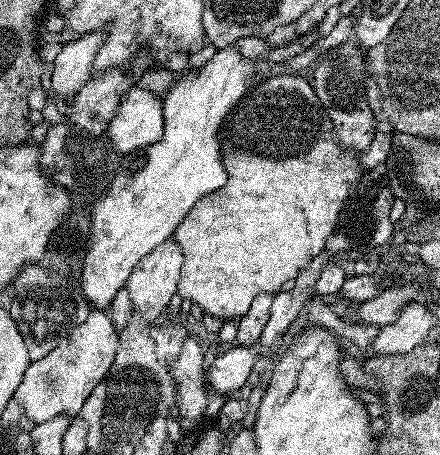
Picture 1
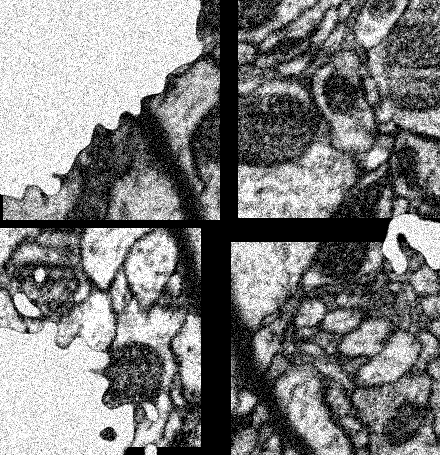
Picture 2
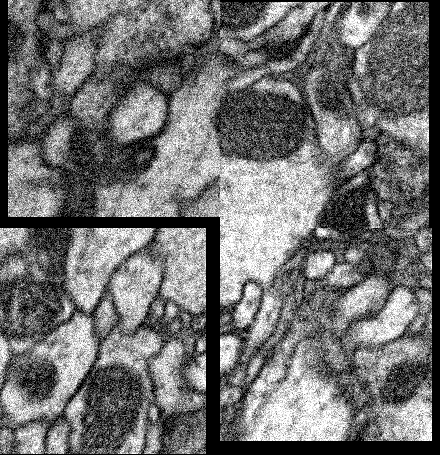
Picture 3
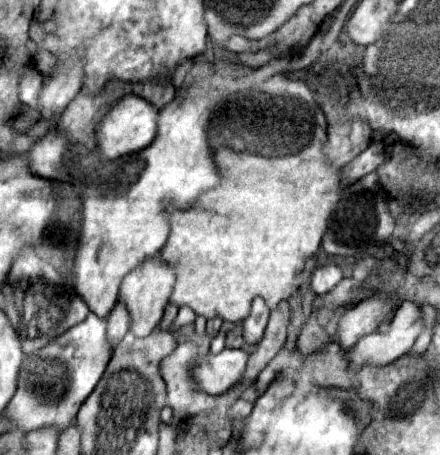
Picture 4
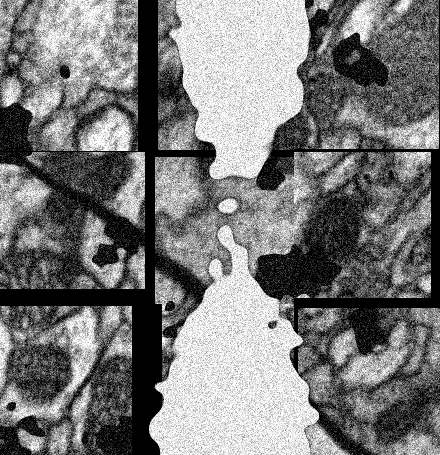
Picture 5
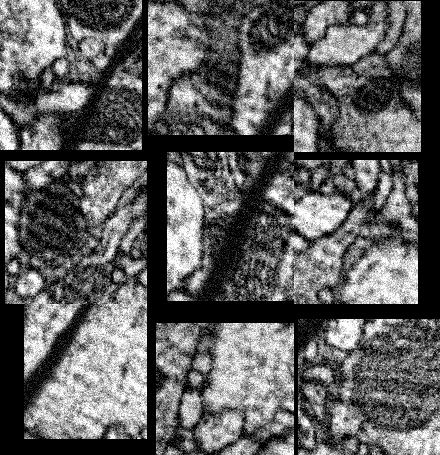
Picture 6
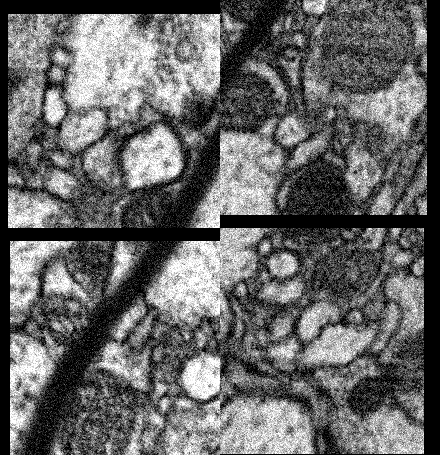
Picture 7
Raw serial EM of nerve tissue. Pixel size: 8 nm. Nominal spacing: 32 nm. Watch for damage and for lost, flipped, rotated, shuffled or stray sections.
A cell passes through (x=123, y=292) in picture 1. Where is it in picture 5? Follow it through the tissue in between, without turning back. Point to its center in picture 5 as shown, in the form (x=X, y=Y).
(x=111, y=315)

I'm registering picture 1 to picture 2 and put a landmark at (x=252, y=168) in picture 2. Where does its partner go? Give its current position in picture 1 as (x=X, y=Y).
(x=262, y=160)

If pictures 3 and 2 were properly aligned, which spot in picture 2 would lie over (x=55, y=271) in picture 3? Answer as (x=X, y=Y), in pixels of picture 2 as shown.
(x=69, y=251)

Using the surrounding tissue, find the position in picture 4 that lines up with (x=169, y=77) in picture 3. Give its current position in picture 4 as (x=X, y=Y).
(x=161, y=88)

